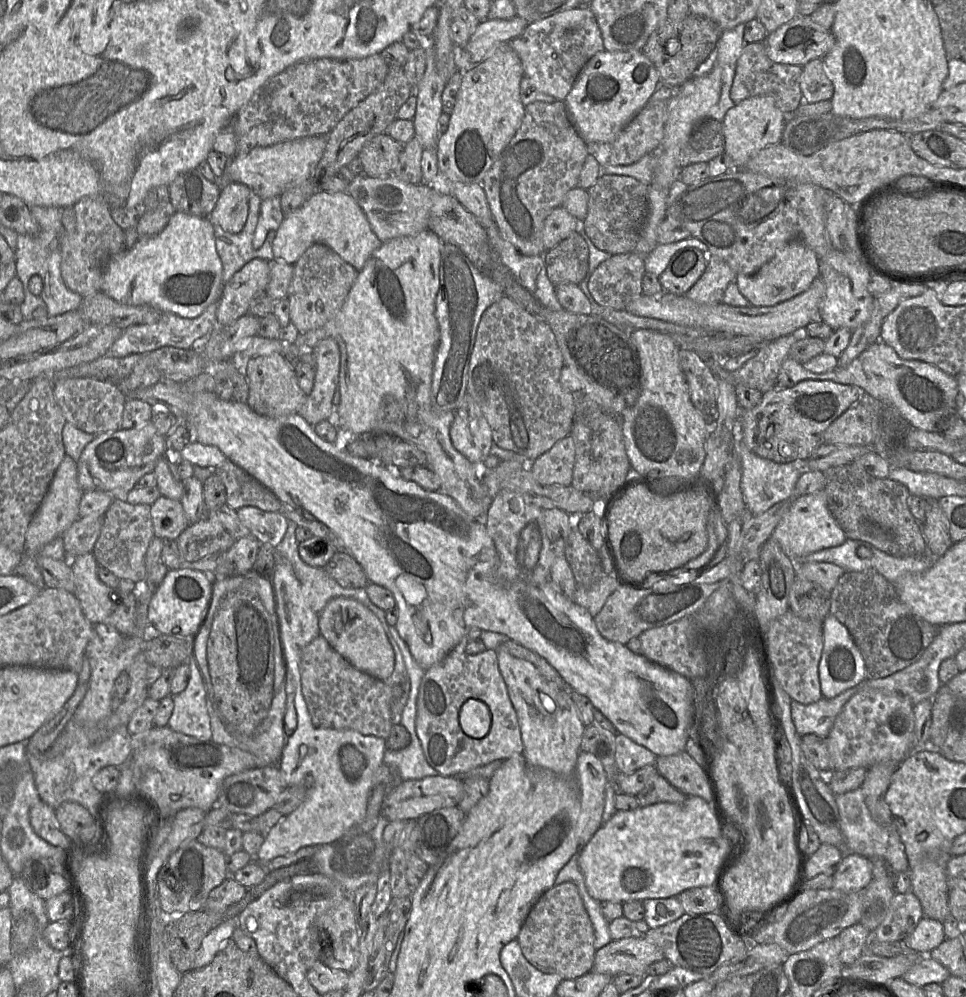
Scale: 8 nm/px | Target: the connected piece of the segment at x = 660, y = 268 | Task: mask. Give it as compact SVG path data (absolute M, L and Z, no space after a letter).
M695 238L658 245L653 251L643 257L645 270L659 277L666 269L672 256L686 247L696 248L705 255L710 253L706 245Z

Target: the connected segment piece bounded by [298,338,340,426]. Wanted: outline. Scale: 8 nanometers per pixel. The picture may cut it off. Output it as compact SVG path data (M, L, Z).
M326 338L319 341L311 352L315 359L314 386L298 414L314 426L333 412L333 396L339 383L340 349L333 338Z

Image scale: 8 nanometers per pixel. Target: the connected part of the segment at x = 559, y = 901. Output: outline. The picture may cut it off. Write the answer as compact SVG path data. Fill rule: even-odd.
M561 883L545 891L529 911L516 940L525 958L543 973L558 974L563 980L568 980L576 979L592 970L596 953L594 928L578 888L573 883Z

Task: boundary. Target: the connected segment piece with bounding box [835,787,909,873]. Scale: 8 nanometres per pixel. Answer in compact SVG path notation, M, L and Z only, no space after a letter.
M862 789L835 795L840 817L840 828L843 834L846 851L860 854L867 858L881 857L891 865L894 873L902 873L909 869L905 846L901 837L893 825L883 826L878 824L871 816L865 803Z

